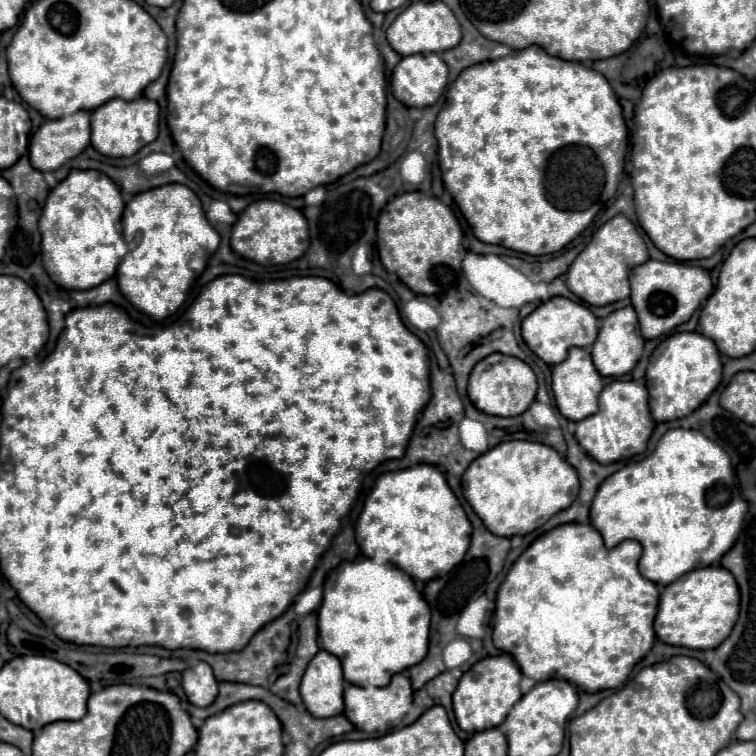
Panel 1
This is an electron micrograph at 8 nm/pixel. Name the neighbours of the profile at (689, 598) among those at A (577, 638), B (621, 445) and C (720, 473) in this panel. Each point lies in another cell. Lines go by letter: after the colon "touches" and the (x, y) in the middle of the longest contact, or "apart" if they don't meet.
A: touches (656, 615)
B: apart
C: touches (688, 571)

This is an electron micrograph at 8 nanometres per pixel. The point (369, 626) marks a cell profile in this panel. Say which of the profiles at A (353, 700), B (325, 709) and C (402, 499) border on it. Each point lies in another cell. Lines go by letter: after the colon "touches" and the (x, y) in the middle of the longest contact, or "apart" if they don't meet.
A: touches (376, 686)
B: touches (339, 661)
C: touches (394, 564)

